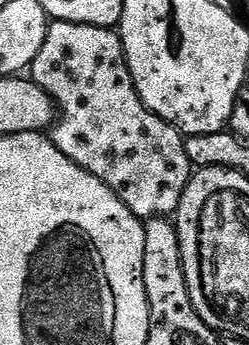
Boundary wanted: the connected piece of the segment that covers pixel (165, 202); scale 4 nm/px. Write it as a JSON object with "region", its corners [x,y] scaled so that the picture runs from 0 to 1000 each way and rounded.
{"region":[[[209,58],[185,122],[169,122],[169,145],[153,145],[153,168],[129,183],[120,229],[169,249],[225,299],[233,333],[201,374],[201,403],[265,458],[458,551],[482,583],[570,643],[614,638],[622,626],[703,620],[779,496],[763,458],[747,458],[743,397],[570,296],[514,200],[478,90],[373,70]]]}

